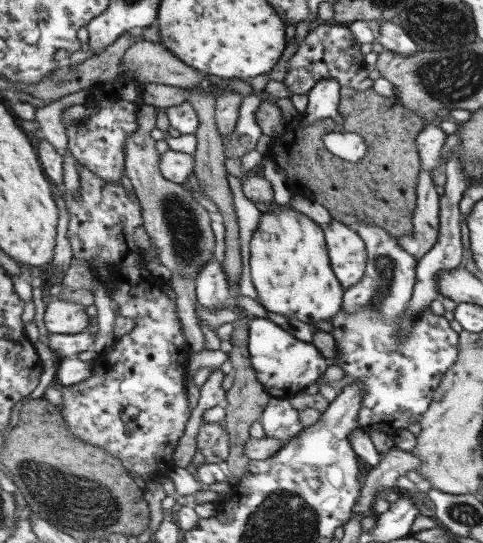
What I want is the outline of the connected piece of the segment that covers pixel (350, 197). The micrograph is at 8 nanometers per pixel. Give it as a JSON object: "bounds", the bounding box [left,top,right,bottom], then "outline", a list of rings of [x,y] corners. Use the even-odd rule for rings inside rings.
{"bounds":[274,86,423,238],"outline":[[[348,86],[339,87],[337,118],[318,120],[310,127],[289,127],[274,148],[276,162],[287,172],[293,190],[313,202],[324,204],[334,218],[344,212],[348,224],[372,221],[394,238],[412,231],[411,216],[415,208],[415,188],[419,173],[416,136],[423,130],[422,118],[406,110],[396,97],[383,97],[371,88],[360,92]],[[332,132],[358,134],[366,143],[366,158],[358,163],[336,156],[328,150],[323,137]],[[340,160],[340,164],[336,164]],[[336,168],[344,188],[336,184]],[[368,208],[368,216],[360,215]]]}

